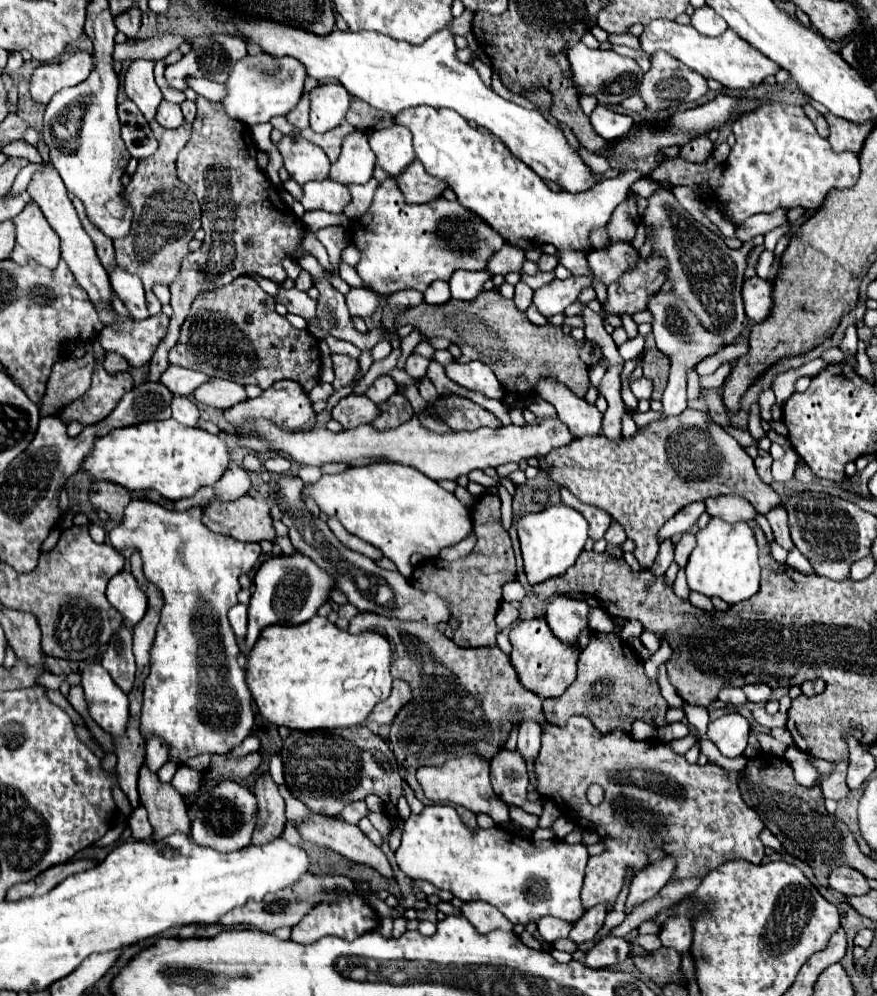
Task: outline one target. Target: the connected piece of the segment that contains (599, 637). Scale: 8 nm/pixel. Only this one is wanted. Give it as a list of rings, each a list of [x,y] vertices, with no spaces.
[[[593,631],[589,645],[577,659],[577,679],[557,699],[543,699],[545,719],[553,725],[565,725],[571,715],[583,715],[591,719],[601,733],[623,731],[629,733],[633,721],[645,721],[653,727],[669,725],[665,719],[669,705],[663,699],[659,685],[651,681],[643,671],[643,661],[633,649],[621,641],[615,633]]]

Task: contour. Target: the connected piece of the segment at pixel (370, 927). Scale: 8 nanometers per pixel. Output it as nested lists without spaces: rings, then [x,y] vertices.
[[[351,895],[347,899],[337,899],[333,903],[321,903],[321,905],[315,905],[313,909],[309,909],[309,913],[297,925],[291,927],[291,941],[307,945],[307,943],[315,943],[327,935],[335,935],[345,941],[353,941],[353,939],[361,937],[363,933],[375,931],[379,927],[379,921],[381,921],[379,915],[369,907],[369,903],[365,903],[359,895]]]

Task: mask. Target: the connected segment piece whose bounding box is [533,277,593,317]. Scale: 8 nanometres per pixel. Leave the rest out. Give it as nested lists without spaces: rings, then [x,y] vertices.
[[[569,277],[565,281],[551,281],[545,287],[537,289],[533,295],[533,305],[543,317],[553,317],[563,313],[571,303],[577,301],[577,295],[583,287],[591,287],[593,277]]]

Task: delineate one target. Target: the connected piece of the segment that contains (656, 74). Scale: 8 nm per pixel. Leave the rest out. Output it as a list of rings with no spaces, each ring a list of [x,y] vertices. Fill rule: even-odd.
[[[657,51],[651,57],[651,69],[645,73],[643,83],[639,87],[639,93],[643,95],[649,111],[663,111],[663,109],[677,109],[683,103],[697,101],[707,93],[707,79],[701,77],[697,71],[685,67],[675,57],[671,57],[665,51]]]

